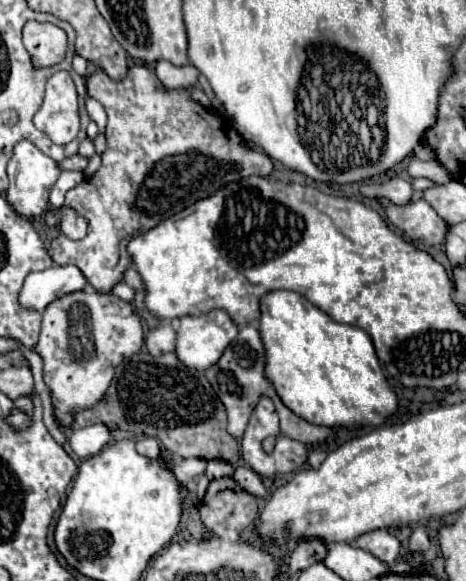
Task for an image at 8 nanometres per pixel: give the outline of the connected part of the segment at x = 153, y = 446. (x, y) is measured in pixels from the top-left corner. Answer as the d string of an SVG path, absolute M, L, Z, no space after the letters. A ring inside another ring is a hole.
M142 438L138 444L136 444L136 450L142 454L142 456L148 456L148 458L158 458L160 456L160 444L156 438Z

